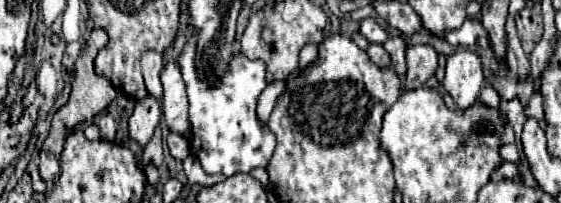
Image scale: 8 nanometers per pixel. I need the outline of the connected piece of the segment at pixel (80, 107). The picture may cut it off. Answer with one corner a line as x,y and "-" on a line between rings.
93,29
91,31
91,37
89,41
85,43
79,59
75,61
75,71
73,71
73,89
71,89
71,95
69,95
69,101
61,107
61,111
55,113
53,117
53,123
51,123
51,131
47,135
47,139
43,141
43,147
41,147
41,161
39,161
39,175
45,183
51,183
59,177
59,155
63,151
63,143
65,143
65,137
67,133
83,123
83,121
91,121
99,111
103,111
115,97
117,97
117,89
111,85
111,81
107,81
105,77
99,77
95,71
93,71
93,61
95,61
95,55
99,53
99,49
103,49
107,43
107,33
103,29

